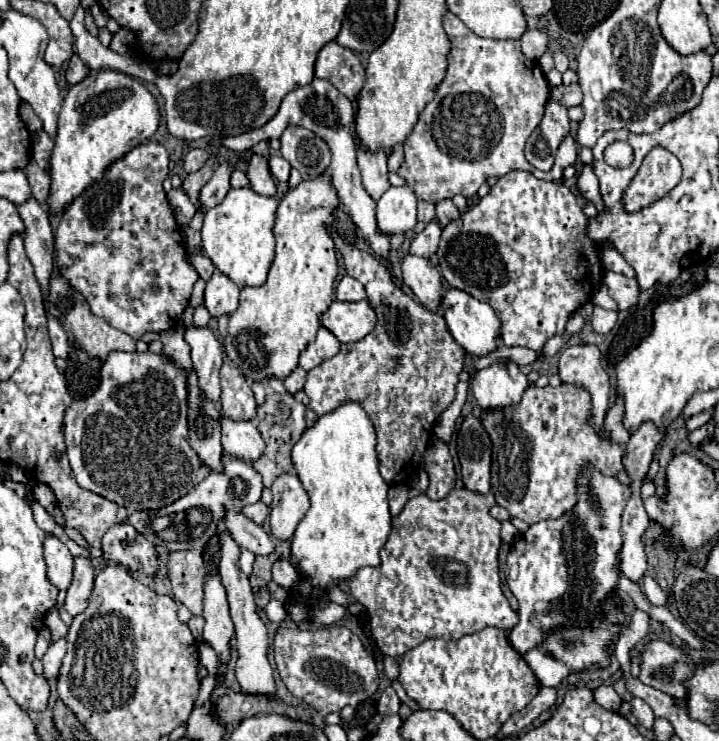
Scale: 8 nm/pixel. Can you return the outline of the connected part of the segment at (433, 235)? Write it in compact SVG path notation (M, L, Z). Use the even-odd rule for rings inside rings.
M430 221L426 225L426 229L422 233L418 233L414 237L414 241L410 243L410 255L416 255L416 257L424 257L424 259L430 259L436 249L438 249L438 239L440 239L440 225L436 221Z

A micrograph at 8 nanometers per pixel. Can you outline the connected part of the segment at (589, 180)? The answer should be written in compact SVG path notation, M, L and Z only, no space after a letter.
M584 165L582 173L578 176L577 187L580 195L584 195L584 199L594 203L600 211L604 209L602 207L602 199L600 199L600 191L598 191L598 179L596 179L596 175L594 175L590 165Z

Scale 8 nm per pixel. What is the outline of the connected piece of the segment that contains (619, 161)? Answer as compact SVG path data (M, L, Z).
M615 141L604 152L604 160L614 168L625 168L632 163L632 147L628 141Z

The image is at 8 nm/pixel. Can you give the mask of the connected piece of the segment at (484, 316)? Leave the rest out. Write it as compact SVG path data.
M450 289L444 293L442 313L444 313L444 319L448 321L448 329L450 329L452 337L466 349L466 353L476 355L476 357L484 357L498 347L496 341L500 337L500 319L496 317L496 313L492 311L492 307L488 303L472 299L464 291Z

